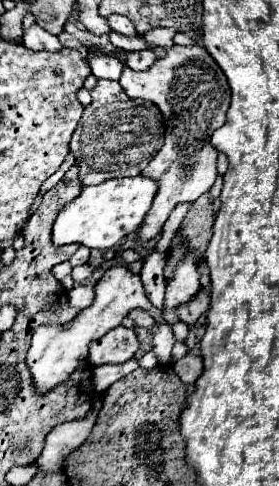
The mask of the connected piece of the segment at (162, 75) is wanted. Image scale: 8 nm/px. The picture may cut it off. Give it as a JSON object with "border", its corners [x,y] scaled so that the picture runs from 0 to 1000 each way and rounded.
{"border":[[[627,93],[527,146],[477,146],[462,138],[441,138],[427,171],[448,183],[455,200],[541,208],[570,220],[591,245],[584,302],[505,352],[513,364],[556,368],[570,381],[548,422],[484,484],[491,500],[527,500],[577,479],[606,438],[642,418],[692,418],[706,405],[720,405],[763,385],[778,368],[778,307],[756,298],[749,282],[771,265],[806,253],[806,237],[828,212],[828,187],[806,150],[785,142],[763,117],[713,93]]]}

